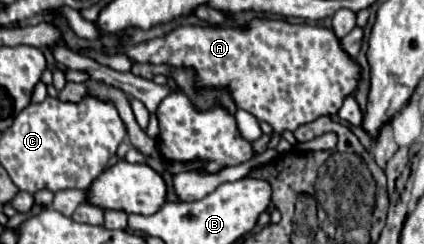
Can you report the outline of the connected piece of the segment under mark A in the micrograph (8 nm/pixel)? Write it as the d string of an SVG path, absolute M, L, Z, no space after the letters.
M251 19L247 27L199 27L179 25L171 33L125 49L137 63L171 65L195 71L195 89L225 89L239 109L249 111L257 121L267 121L273 127L268 149L276 148L283 131L295 131L301 125L313 123L323 115L337 115L343 101L357 93L361 83L361 67L347 51L343 51L333 29L309 23L287 23L283 19Z

